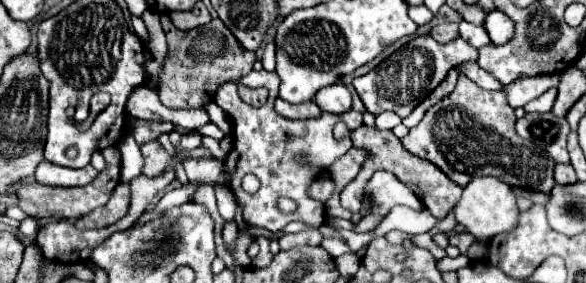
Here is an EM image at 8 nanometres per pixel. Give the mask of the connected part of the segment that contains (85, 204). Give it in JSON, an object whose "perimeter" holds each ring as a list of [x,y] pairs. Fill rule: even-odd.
{"perimeter":[[[107,147],[103,151],[103,157],[107,161],[107,167],[97,175],[97,179],[85,187],[49,187],[49,185],[39,185],[37,181],[31,183],[21,183],[17,187],[17,199],[19,207],[33,217],[45,217],[45,219],[69,219],[69,217],[83,217],[91,213],[93,209],[105,205],[109,201],[111,191],[115,185],[121,181],[121,153],[117,147]]]}

